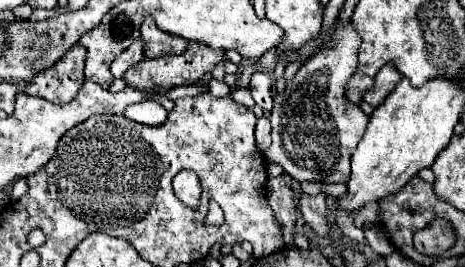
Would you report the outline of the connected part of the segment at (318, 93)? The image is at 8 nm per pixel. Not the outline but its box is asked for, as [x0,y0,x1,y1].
[264,24,368,184]

